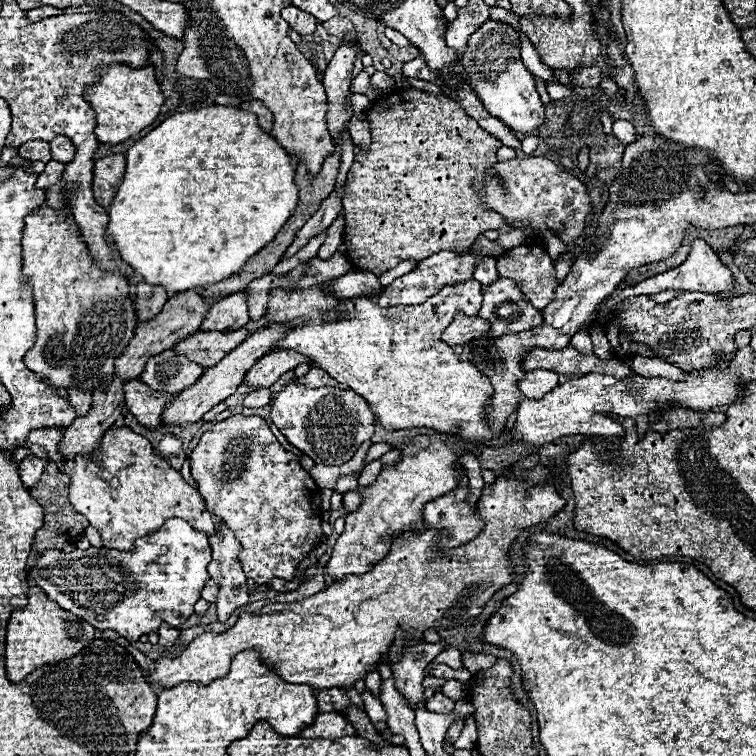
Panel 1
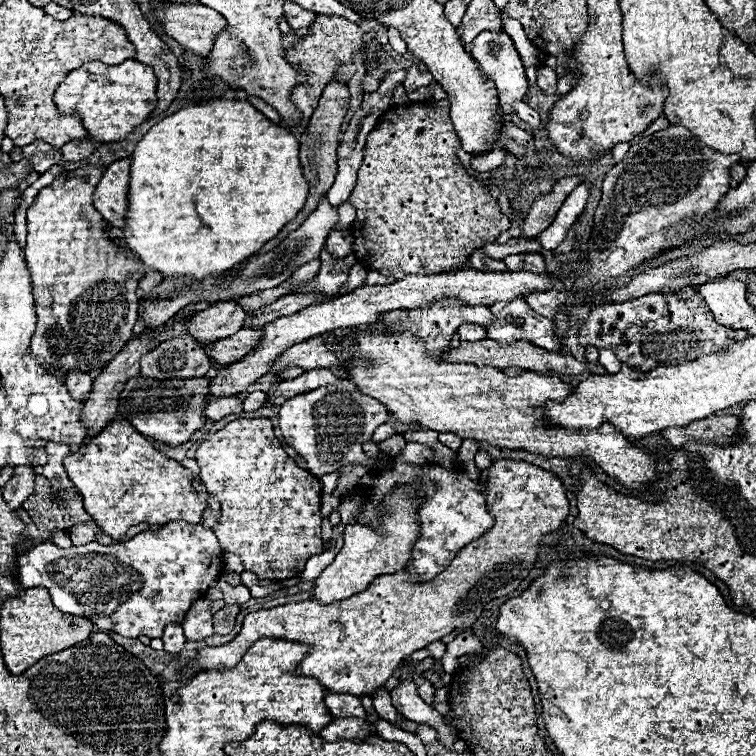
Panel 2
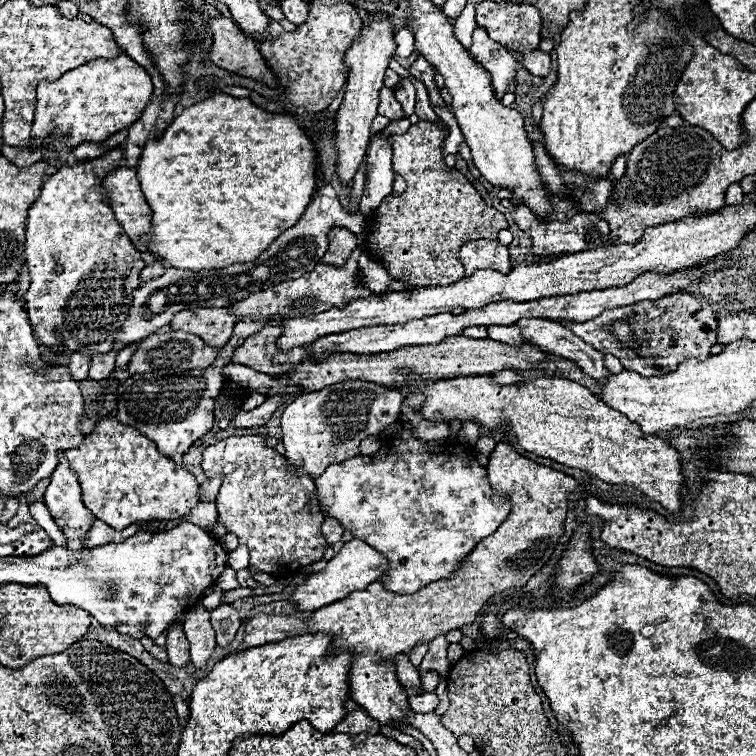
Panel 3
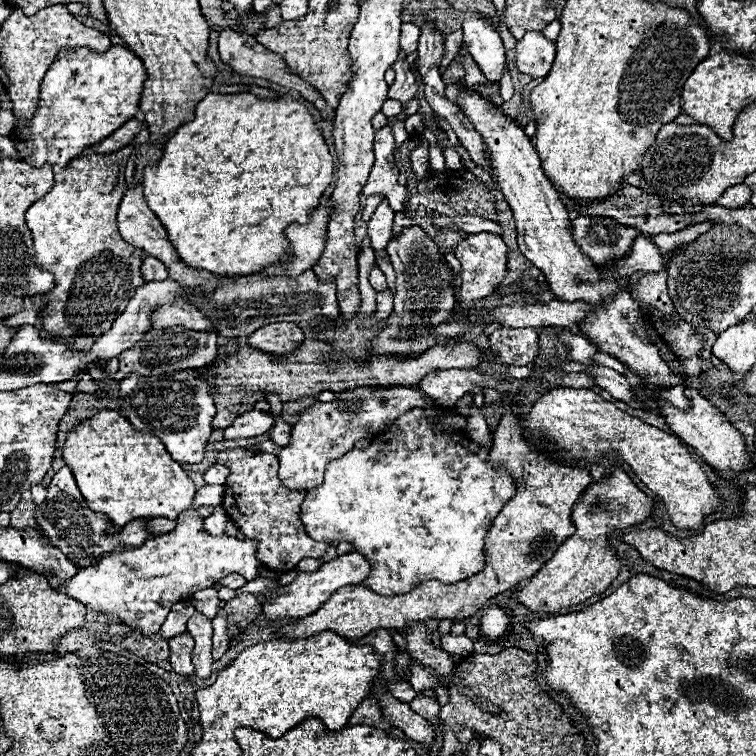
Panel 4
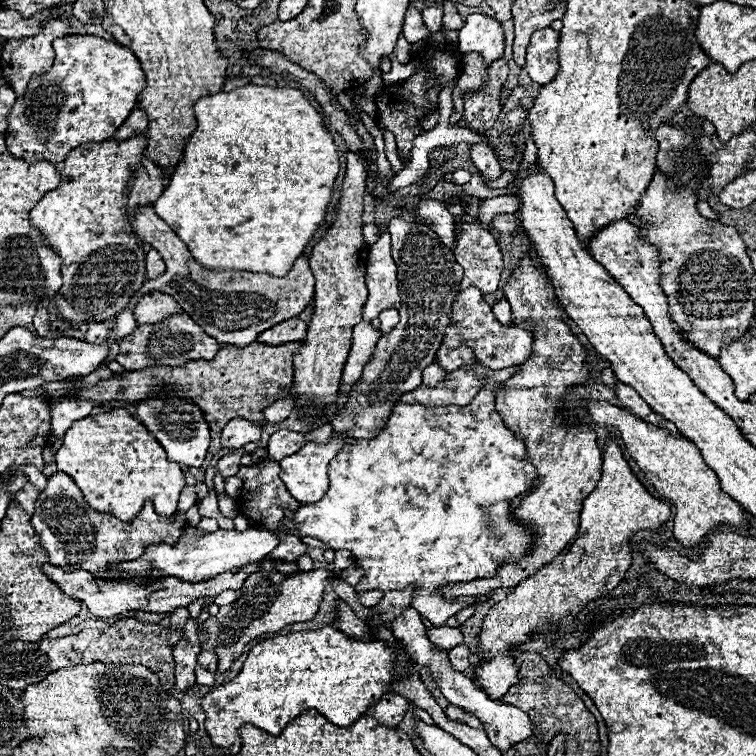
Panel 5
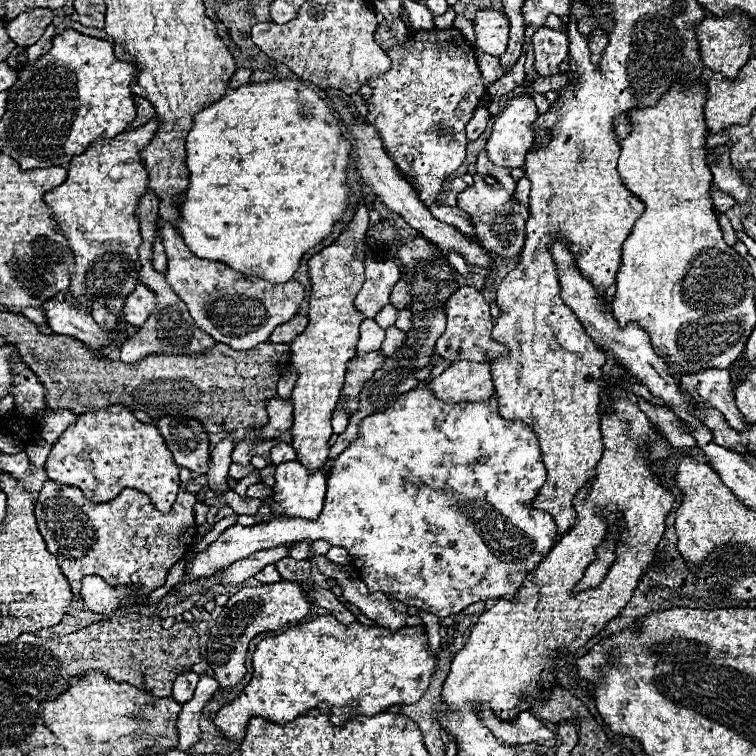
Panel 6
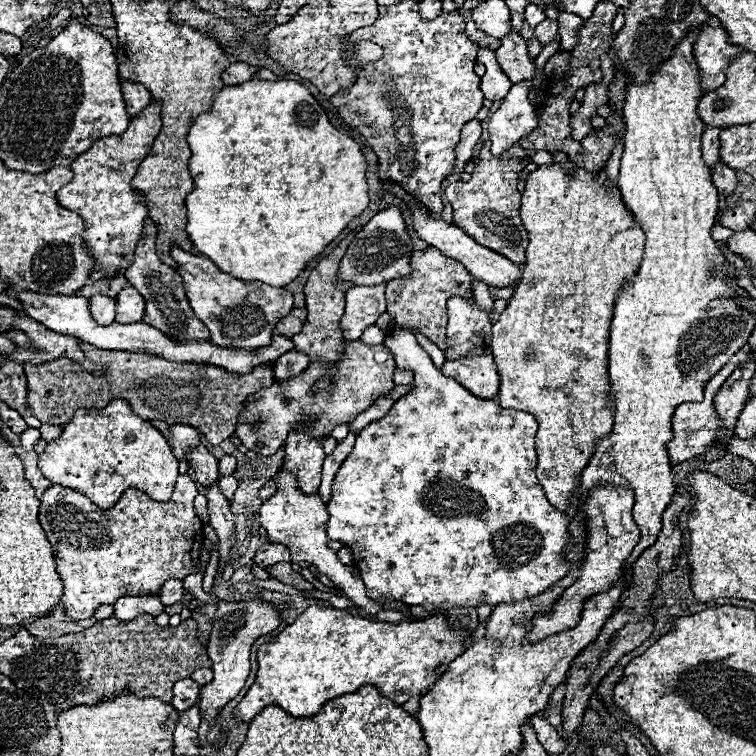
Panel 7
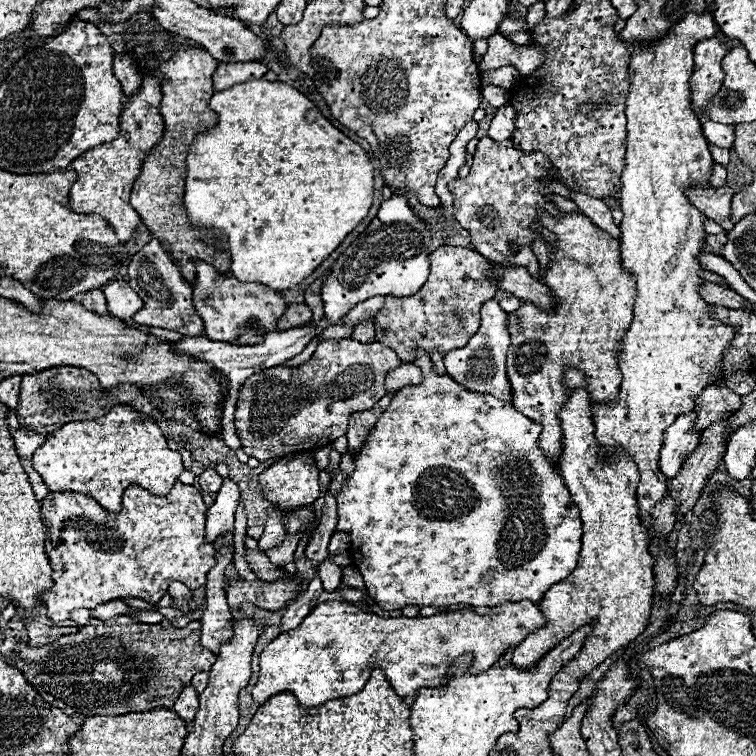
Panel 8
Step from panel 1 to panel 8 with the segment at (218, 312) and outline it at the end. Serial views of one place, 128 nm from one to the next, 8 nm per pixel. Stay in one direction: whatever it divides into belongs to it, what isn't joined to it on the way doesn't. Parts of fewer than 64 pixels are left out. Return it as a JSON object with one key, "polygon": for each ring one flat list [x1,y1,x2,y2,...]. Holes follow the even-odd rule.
{"polygon":[[116,280,108,284,102,292,108,300,110,314,114,314,120,320,132,320,132,316,140,312,140,308,144,306,142,298,124,280]]}

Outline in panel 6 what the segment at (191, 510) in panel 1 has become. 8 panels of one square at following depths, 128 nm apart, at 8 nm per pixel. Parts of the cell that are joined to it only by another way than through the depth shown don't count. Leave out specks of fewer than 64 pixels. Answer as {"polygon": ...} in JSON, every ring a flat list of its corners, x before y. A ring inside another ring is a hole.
{"polygon":[[120,404,80,414,76,424,72,424,52,446,44,466,50,480,80,488,94,504,110,502,124,488,134,488,148,494,152,504,166,514,172,510,180,488,178,466,160,432,152,424,136,420,134,414]]}

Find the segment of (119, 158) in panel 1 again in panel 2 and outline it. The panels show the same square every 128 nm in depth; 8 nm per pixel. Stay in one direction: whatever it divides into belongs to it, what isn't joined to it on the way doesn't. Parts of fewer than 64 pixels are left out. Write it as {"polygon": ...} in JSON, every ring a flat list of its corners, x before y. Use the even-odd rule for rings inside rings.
{"polygon":[[130,158,106,166,94,190,94,208,116,228,122,228,126,216,126,192,130,180]]}

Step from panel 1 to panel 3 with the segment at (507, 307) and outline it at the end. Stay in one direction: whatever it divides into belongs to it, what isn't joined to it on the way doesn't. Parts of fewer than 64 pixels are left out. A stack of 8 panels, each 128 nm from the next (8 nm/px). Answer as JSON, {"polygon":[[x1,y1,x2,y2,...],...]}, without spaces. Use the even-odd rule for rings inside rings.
{"polygon":[[522,318,516,322,522,330,522,336,542,348,544,352,552,352,556,356,564,356,576,362,588,376,602,382,610,372,602,364,602,352,594,346,578,340,570,330,562,328,554,320,546,318]]}

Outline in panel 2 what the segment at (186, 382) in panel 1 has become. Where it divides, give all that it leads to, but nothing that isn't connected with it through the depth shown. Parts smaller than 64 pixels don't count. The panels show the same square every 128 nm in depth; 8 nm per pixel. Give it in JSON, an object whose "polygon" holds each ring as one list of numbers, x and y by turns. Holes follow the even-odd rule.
{"polygon":[[180,336,162,342,140,360,140,374,156,380,202,378,210,370,210,360,202,344,192,336]]}

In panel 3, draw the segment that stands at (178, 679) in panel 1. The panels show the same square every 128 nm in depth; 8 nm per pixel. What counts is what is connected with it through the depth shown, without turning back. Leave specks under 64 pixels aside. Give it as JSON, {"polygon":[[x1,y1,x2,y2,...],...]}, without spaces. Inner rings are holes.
{"polygon":[[498,444,486,464,486,472,488,472,488,482,492,486,492,490,496,490,498,494,506,496,510,500,510,514,506,516,506,520,500,524,500,528,486,536,456,568,452,578,444,578,444,580,436,580,430,582,428,586,424,586,422,590,418,590,416,594,398,594,398,592,390,592,384,588,382,582,372,582,366,590,356,590,350,596,346,596,344,600,338,600,334,604,328,604,320,610,314,612,292,612,292,614,264,614,260,612,258,616,250,618,246,622,246,632,244,632,244,640,240,644,240,648,236,650,246,652,246,648,254,648,266,642,276,642,282,640,286,636,304,636,304,634,318,634,318,632,326,632,332,638,332,646,330,652,326,652,326,656,336,656,342,650,344,652,354,652,352,654,352,666,348,672,348,686,350,686,350,698,354,702,358,702,374,720,378,720,380,724,392,724,392,722,406,722,408,718,408,696,402,692,398,680,396,680,396,668,394,668,394,658,398,654,410,654,414,650,414,646,418,646,420,642,430,644,434,638,448,634,454,628,462,628,466,624,472,624,482,606,498,592,516,588,516,586,524,586,530,576,534,576,550,558,550,554,554,552,554,546,558,544,558,538,564,534,564,520,566,520,566,510,568,510,568,494,578,486,578,482,572,476,566,476,564,472,552,470,548,466,536,464,524,456,520,456,512,446,508,444]]}

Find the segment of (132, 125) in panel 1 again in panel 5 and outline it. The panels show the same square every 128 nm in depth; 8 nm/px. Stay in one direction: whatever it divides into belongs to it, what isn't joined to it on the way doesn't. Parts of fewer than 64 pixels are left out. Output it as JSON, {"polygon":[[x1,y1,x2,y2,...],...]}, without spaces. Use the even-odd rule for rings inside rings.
{"polygon":[[66,36,54,40,56,60,50,72,42,76,34,76,26,88,26,96,18,98,8,120,8,130,4,134,8,152,16,158,24,158,34,164,40,160,48,160,52,164,64,162,68,154,82,146,84,142,98,142,112,138,118,126,130,116,136,106,136,96,146,88,146,76,138,64,138,58,132,50,124,48,118,42,110,42,96,36]]}

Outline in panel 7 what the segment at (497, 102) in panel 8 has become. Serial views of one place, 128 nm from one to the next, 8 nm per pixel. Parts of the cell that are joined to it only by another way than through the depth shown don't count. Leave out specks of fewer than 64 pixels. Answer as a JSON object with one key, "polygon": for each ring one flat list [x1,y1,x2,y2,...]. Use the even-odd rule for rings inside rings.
{"polygon":[[480,48,477,54,477,62,483,63,486,67,486,73,482,76,482,92,486,100,502,100,506,92,510,92,512,82,508,80,500,69,495,52,487,48]]}

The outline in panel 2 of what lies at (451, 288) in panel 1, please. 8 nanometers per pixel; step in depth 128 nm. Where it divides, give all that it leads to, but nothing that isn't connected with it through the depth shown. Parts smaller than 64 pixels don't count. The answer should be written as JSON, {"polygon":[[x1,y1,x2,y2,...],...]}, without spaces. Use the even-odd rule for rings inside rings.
{"polygon":[[442,298,416,310,380,314,378,322,372,324,370,330,352,332,334,348,356,348,356,352,342,362,346,378,354,382,358,392,374,396,384,404,394,422,408,426,420,424,436,432,454,432,464,440,470,438,498,448,518,448,564,458,586,456,586,460,594,460,620,484,646,490,646,486,660,476,656,470,656,454,632,444,612,424,604,422,598,432,570,432,538,424,544,420,542,412,536,408,546,400,564,400,570,394,570,384,544,374,508,378,496,368,478,368,474,364,440,360,440,356,448,352,450,338,458,330,458,324,480,322,488,328,492,318,494,316,488,306,468,306,458,298]]}

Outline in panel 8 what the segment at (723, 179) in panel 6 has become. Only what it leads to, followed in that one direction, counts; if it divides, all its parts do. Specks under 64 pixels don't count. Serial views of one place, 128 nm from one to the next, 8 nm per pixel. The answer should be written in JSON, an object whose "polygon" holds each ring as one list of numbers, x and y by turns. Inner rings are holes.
{"polygon":[[706,120,702,124,702,130,704,130,704,136,706,136,708,144,720,146,720,148,732,148,732,142,734,142,734,126]]}

